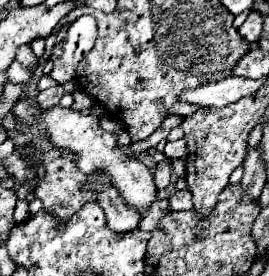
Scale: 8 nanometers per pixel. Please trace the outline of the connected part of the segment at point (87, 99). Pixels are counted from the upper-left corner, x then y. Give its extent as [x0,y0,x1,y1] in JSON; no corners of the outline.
[72,89,94,111]

